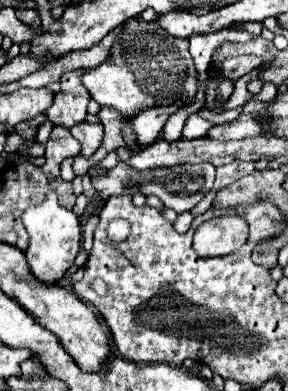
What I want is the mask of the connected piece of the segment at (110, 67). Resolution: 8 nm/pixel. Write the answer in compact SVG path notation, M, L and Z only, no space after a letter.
M129 20L125 22L119 44L111 50L109 62L97 66L91 72L85 72L81 82L99 106L111 106L125 116L133 116L145 108L179 98L183 98L183 106L189 106L197 94L199 78L193 62L185 64L185 60L193 60L189 54L189 40L173 38L157 28L157 24Z

